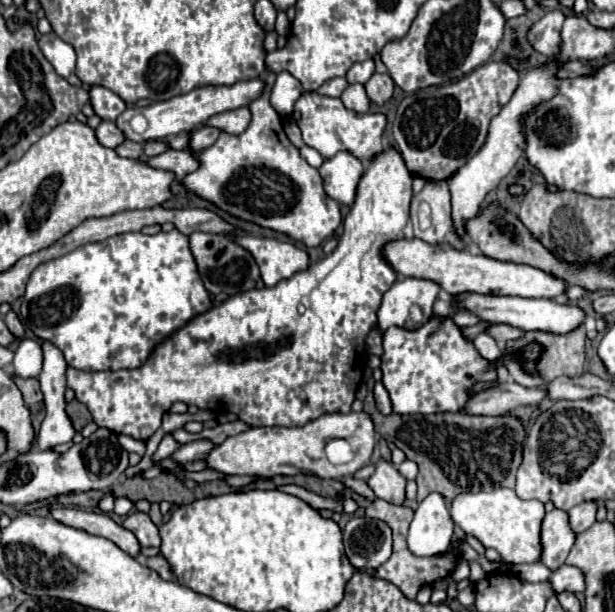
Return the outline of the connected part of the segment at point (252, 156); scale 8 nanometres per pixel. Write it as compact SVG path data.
M271 70L263 74L263 94L249 104L253 112L249 128L237 136L223 132L207 150L191 150L199 166L191 174L177 178L177 182L183 184L187 192L193 192L239 220L287 234L311 248L333 236L341 224L341 212L339 204L325 194L319 172L311 168L289 142L281 126L281 116L269 104L275 78Z

